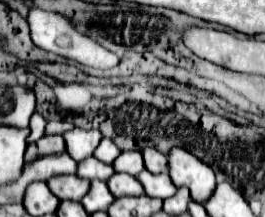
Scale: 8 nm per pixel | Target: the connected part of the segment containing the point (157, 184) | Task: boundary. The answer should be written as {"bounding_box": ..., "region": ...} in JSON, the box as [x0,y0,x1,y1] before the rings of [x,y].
{"bounding_box":[137,171,177,199],"region":[[[143,171],[137,175],[137,179],[141,181],[141,185],[145,187],[145,195],[149,197],[159,197],[159,199],[167,199],[171,195],[177,193],[177,187],[173,185],[169,173],[159,173],[153,175],[149,171]]]}

